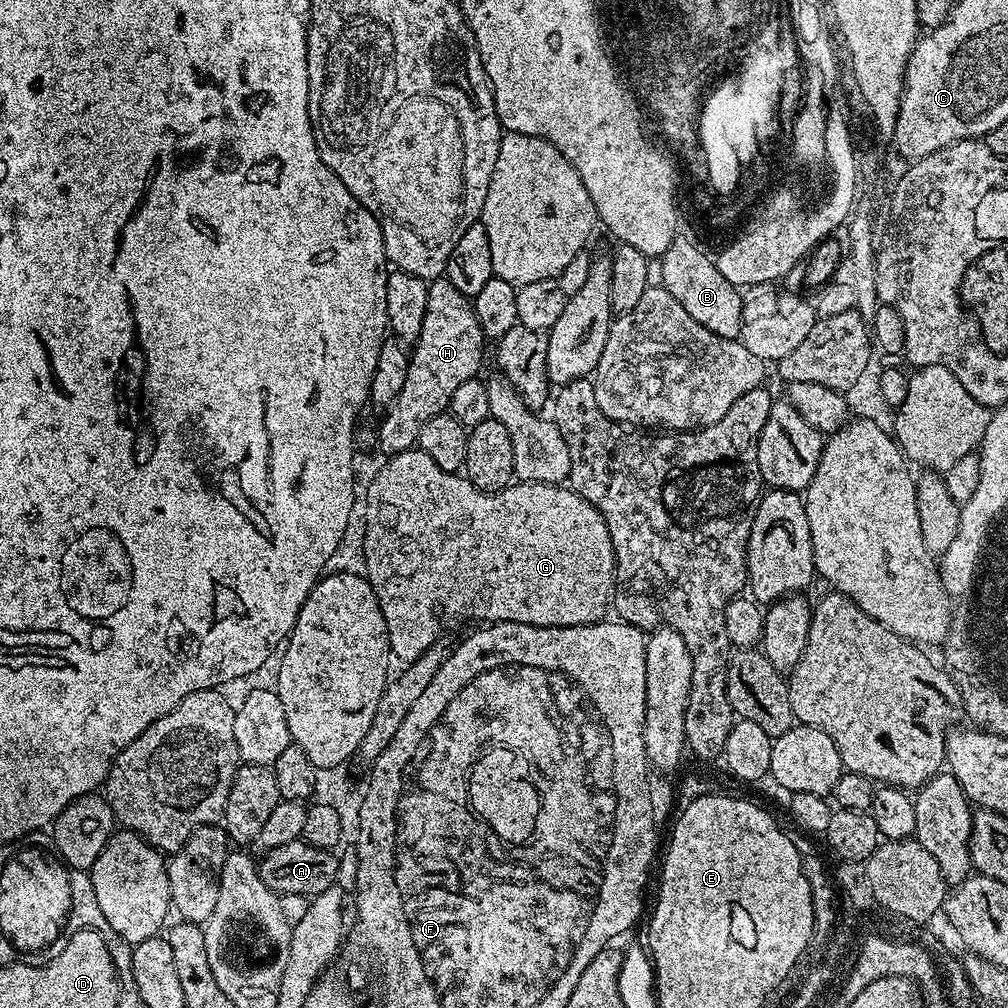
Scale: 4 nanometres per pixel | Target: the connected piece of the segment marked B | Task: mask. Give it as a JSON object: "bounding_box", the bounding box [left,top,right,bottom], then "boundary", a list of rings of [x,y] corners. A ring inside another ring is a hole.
{"bounding_box":[659,235,743,339],"boundary":[[[677,235],[670,242],[670,246],[659,257],[659,283],[678,302],[682,302],[686,314],[698,322],[698,326],[706,326],[710,334],[718,334],[722,338],[737,339],[743,324],[743,295],[737,285],[726,282],[718,270],[715,259],[703,252],[701,245],[694,237]]]}

